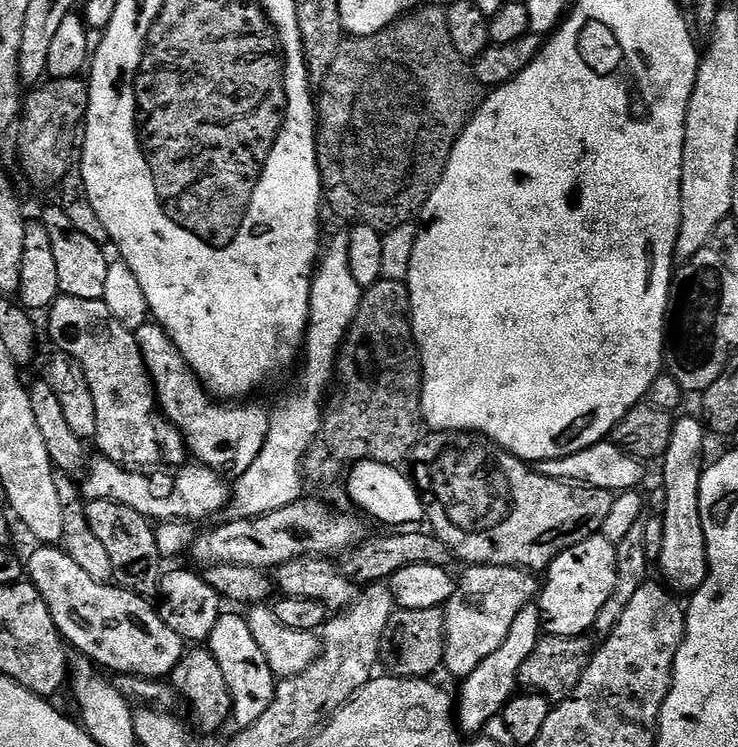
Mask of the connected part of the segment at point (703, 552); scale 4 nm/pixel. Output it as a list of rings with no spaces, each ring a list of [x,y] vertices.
[[[681,415],[673,421],[670,444],[660,462],[664,486],[664,508],[660,510],[663,522],[662,554],[658,567],[665,585],[675,593],[691,594],[700,588],[708,577],[708,551],[705,548],[705,531],[701,522],[701,474],[706,467],[704,438],[708,436],[703,421]]]

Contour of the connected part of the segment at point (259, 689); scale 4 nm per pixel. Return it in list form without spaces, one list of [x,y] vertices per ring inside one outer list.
[[[225,611],[218,622],[214,622],[214,630],[206,641],[206,647],[214,654],[214,658],[218,658],[218,667],[226,677],[226,686],[232,695],[231,723],[236,723],[237,729],[254,726],[254,722],[258,722],[258,718],[270,710],[278,680],[272,675],[258,642],[254,642],[247,619],[241,613],[239,616],[236,612]]]

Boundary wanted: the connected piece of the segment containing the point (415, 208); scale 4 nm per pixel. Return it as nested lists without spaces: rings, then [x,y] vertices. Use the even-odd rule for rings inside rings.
[[[425,6],[415,9],[395,20],[390,27],[382,29],[378,34],[369,36],[353,36],[340,44],[337,56],[330,70],[322,78],[324,93],[318,96],[318,127],[316,129],[316,157],[320,167],[320,182],[326,204],[333,208],[344,220],[352,220],[353,225],[365,224],[383,234],[389,228],[397,228],[415,221],[424,210],[424,203],[438,186],[442,174],[448,165],[450,154],[454,150],[456,140],[466,130],[482,103],[482,85],[476,81],[473,65],[454,50],[454,42],[450,42],[448,29],[448,13],[443,7]]]

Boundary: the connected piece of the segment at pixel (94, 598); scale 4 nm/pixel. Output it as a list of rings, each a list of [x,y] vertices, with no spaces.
[[[36,546],[26,556],[27,579],[42,594],[46,606],[50,610],[50,618],[54,618],[54,626],[58,626],[61,636],[79,655],[88,657],[101,669],[109,668],[115,674],[126,676],[143,676],[146,680],[160,680],[171,677],[172,671],[186,651],[186,642],[166,622],[162,622],[159,611],[152,608],[145,597],[137,592],[128,591],[127,587],[115,588],[115,583],[94,582],[90,574],[85,574],[79,566],[64,553],[60,546]]]

